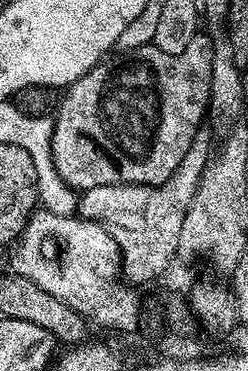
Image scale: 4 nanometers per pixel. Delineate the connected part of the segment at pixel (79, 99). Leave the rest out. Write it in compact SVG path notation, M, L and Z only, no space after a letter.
M199 33L181 53L164 53L156 46L138 47L125 52L115 63L97 63L88 73L65 88L52 122L51 157L55 169L68 187L81 193L98 185L131 183L155 187L184 161L188 149L199 138L202 118L207 118L212 85L212 53L210 36Z

